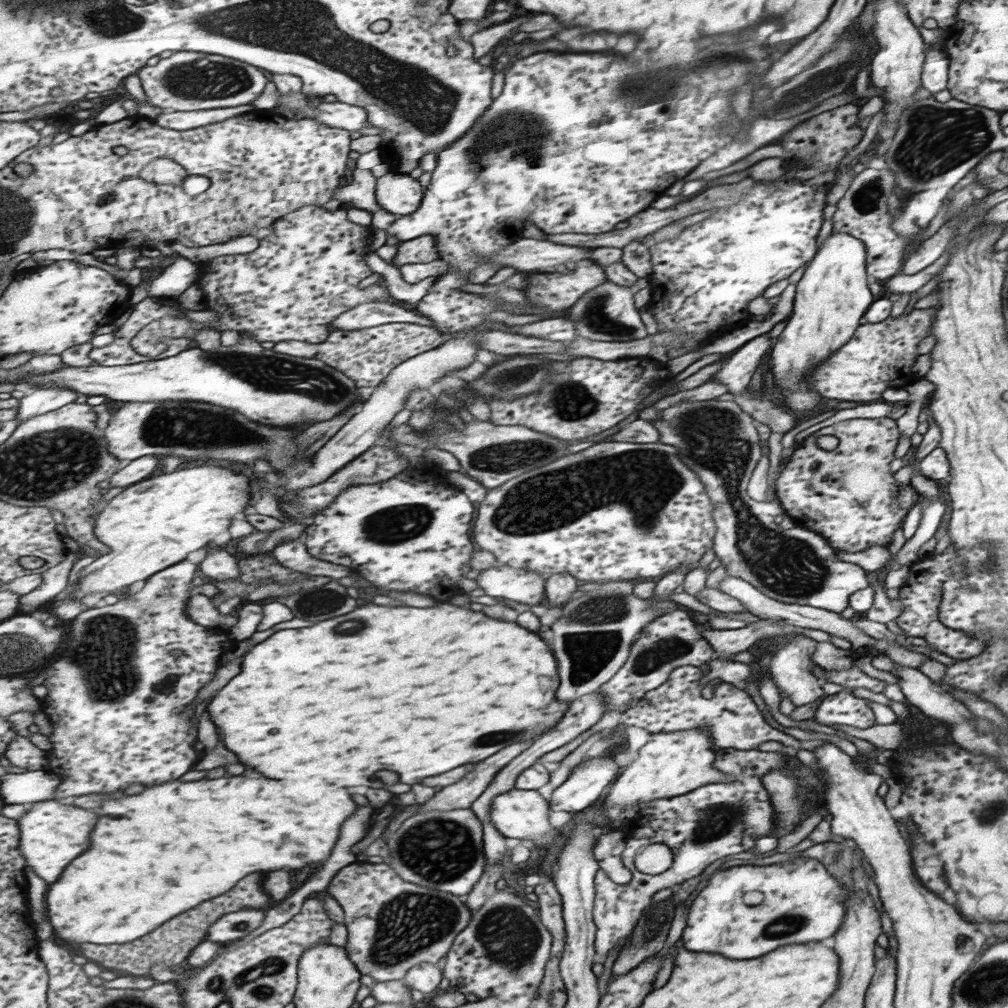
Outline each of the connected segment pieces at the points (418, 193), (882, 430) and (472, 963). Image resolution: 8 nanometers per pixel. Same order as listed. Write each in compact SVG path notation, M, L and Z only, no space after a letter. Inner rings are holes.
M391 171L379 178L377 184L378 203L398 217L412 215L423 202L425 188L409 174Z
M893 417L881 419L845 420L825 428L816 430L801 444L797 444L789 460L776 478L775 494L780 507L788 517L794 520L797 527L812 530L824 537L833 550L839 552L861 552L869 546L886 547L891 534L905 523L907 510L917 502L916 489L911 484L904 485L893 480L889 470L889 462L893 460L895 444L897 444L897 428ZM835 436L839 441L836 448L826 453L817 447L815 437Z
M495 890L487 897L472 913L468 928L452 944L443 966L444 976L450 981L449 991L497 1000L507 992L509 996L517 997L523 990L527 998L527 992L531 994L531 990L539 988L543 966L550 958L552 937L539 922L535 910L507 891Z

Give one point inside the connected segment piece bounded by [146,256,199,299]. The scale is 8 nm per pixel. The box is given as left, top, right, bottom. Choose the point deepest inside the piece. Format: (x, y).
(183, 274)

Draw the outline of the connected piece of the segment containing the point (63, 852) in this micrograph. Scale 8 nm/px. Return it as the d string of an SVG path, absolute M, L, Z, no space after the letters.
M55 798L32 803L32 807L17 820L21 829L21 850L28 866L47 886L57 882L63 870L91 846L91 834L97 826L97 814L85 808L61 804Z

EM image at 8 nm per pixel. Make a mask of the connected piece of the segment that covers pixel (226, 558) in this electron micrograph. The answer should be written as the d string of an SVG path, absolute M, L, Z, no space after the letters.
M209 544L207 554L202 554L198 560L200 575L208 576L213 580L237 579L241 568L236 555L221 550L215 544Z

